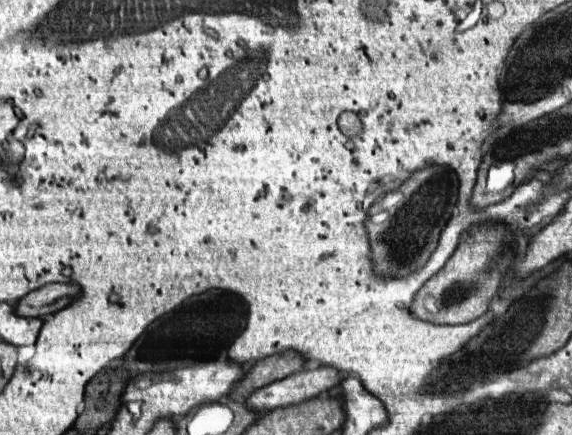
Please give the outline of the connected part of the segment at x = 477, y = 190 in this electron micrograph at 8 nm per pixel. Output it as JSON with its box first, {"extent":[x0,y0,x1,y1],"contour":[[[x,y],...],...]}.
{"extent":[472,175,514,209],"contour":[[[478,175],[478,181],[476,181],[476,187],[474,187],[474,195],[472,195],[472,205],[482,209],[486,205],[492,205],[492,203],[498,203],[506,197],[510,197],[510,193],[514,191],[514,187],[508,187],[500,193],[486,193],[486,175]]]}

